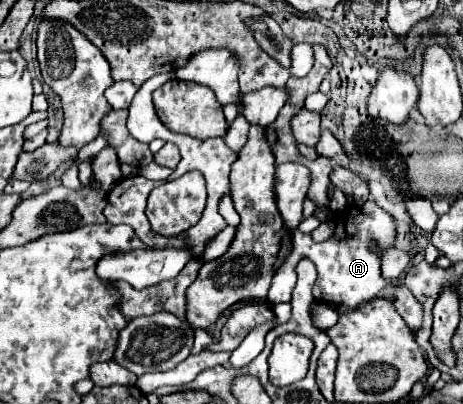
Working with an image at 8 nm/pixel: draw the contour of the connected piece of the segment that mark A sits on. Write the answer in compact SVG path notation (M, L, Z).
M363 203L359 207L349 207L347 211L339 213L335 219L335 235L329 237L327 241L315 243L309 235L303 235L299 229L293 231L293 249L289 257L283 261L283 265L277 269L271 286L267 301L271 305L277 303L287 303L291 301L291 291L294 289L294 269L295 265L307 257L309 261L316 263L318 273L313 295L317 301L329 303L329 305L341 305L347 309L357 309L363 303L369 303L379 297L379 291L385 287L393 287L395 291L395 309L403 317L403 321L409 325L411 333L417 335L417 329L421 327L423 321L423 309L421 303L405 289L405 283L399 279L385 279L381 273L381 255L377 251L371 251L371 243L375 241L379 251L387 251L395 247L397 239L397 229L395 229L395 219L391 213L383 211L381 207L375 207L373 203Z

